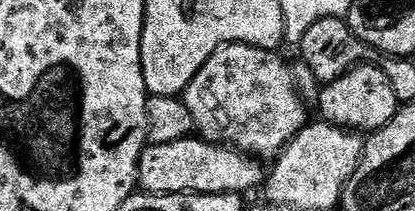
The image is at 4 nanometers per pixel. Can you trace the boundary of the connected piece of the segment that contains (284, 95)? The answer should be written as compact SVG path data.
M247 43L220 48L192 77L184 92L194 131L209 143L232 147L255 160L277 159L308 122L291 64L280 56L278 51L265 51Z

